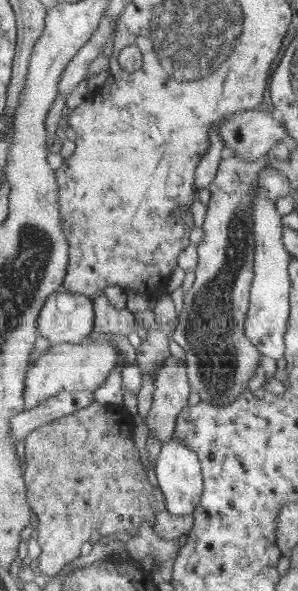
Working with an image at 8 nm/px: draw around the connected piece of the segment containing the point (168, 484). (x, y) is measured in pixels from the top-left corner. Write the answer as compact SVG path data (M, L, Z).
M174 436L162 445L155 466L155 473L159 488L164 494L167 510L175 515L192 515L200 506L205 490L203 465L200 456L187 445L185 440Z

